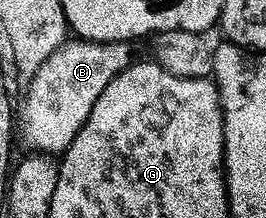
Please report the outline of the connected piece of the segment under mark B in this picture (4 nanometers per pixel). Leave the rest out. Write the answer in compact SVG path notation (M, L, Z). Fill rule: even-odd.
M68 39L44 61L44 67L36 73L34 78L25 86L26 102L20 105L20 137L26 140L27 150L45 153L47 155L61 155L76 139L80 127L88 119L96 99L100 99L100 91L112 83L117 73L121 73L131 64L131 46L124 41L83 41Z

